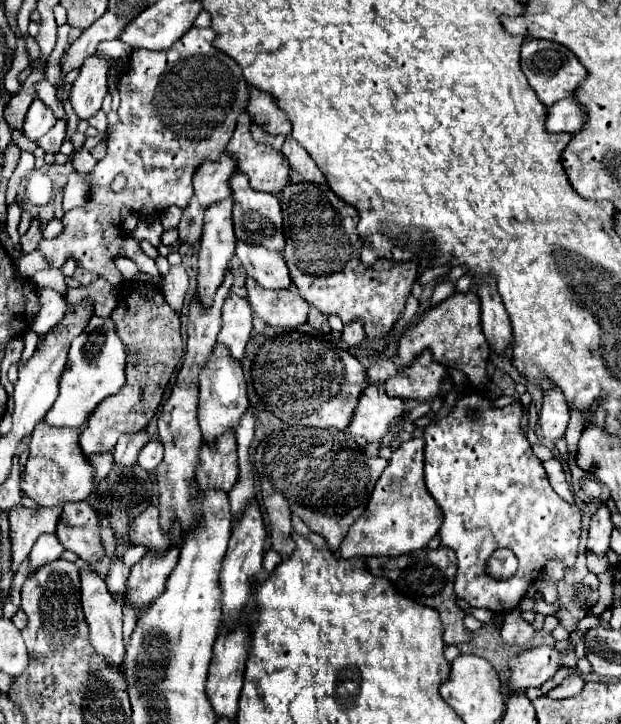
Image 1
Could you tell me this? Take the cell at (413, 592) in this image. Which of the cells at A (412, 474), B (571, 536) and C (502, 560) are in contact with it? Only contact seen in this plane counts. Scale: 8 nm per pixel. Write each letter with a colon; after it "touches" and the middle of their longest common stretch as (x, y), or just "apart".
A: touches (394, 556)
B: touches (456, 568)
C: apart

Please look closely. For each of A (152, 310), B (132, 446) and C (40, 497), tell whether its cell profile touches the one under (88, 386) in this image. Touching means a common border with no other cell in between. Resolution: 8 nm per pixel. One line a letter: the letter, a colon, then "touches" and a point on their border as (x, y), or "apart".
A: touches (124, 368)
B: apart
C: touches (60, 426)

